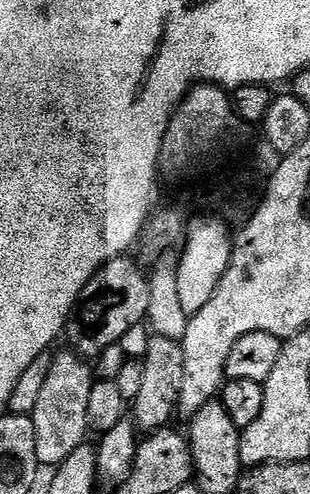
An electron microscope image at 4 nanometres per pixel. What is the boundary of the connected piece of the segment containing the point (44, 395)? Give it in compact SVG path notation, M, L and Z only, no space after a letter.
M71 350L52 356L50 374L46 374L46 383L38 394L38 406L34 406L31 414L41 465L60 465L66 458L70 458L70 454L74 454L74 450L78 450L80 444L89 439L88 411L93 383L94 368L85 357Z

